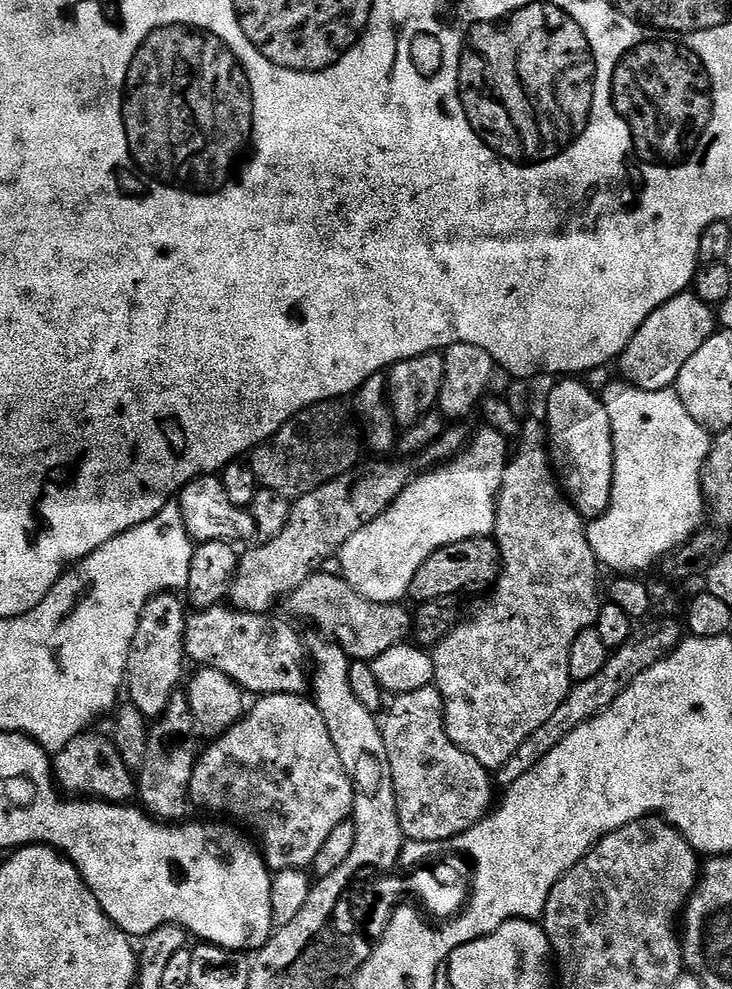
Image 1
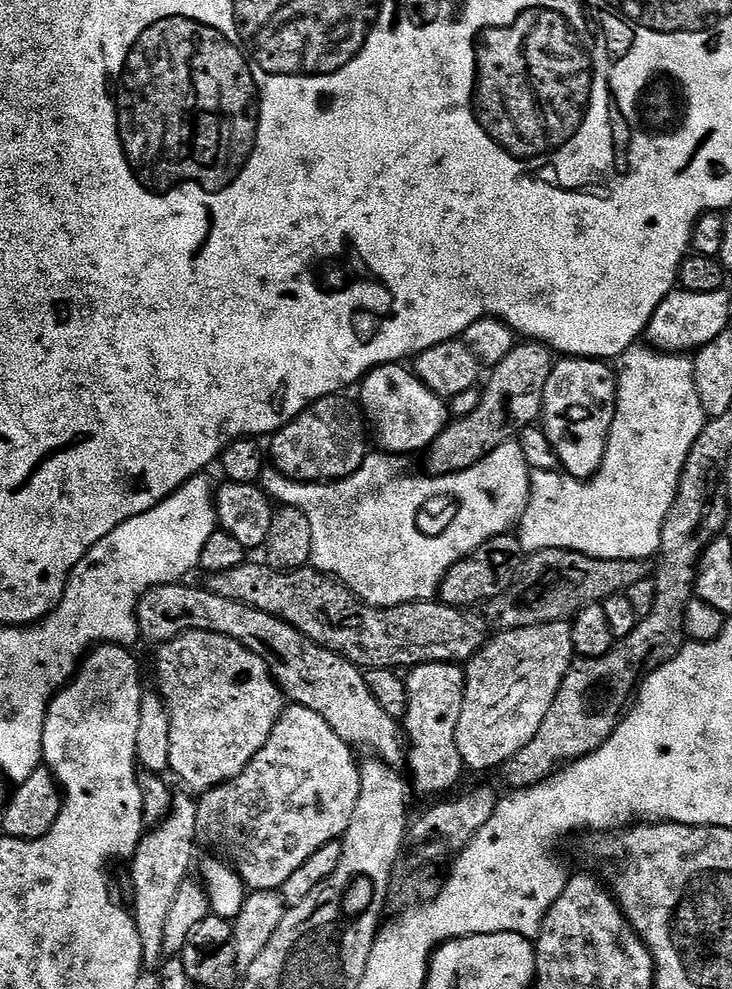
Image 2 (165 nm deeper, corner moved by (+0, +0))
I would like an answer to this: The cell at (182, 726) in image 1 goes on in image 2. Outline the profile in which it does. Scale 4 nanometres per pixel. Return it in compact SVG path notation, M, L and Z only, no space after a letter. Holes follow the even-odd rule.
M173 795L172 808L168 817L161 824L145 831L140 845L132 855L132 904L130 911L134 918L134 926L138 926L138 938L142 938L142 958L144 968L159 969L165 959L163 942L165 925L169 911L173 908L174 898L178 895L185 880L189 879L192 868L192 855L198 849L196 838L197 801L191 795Z

